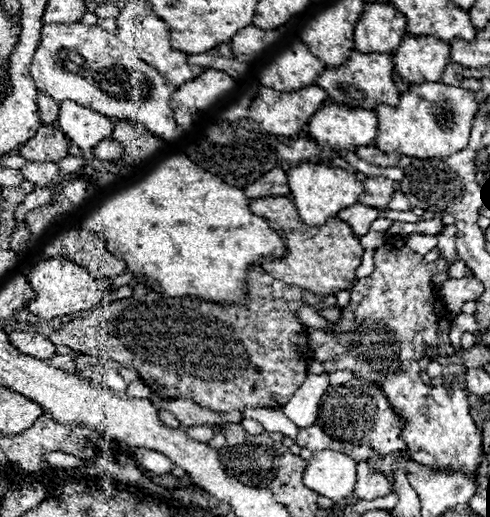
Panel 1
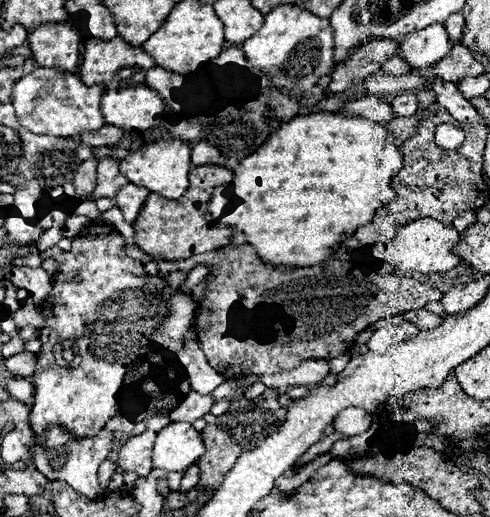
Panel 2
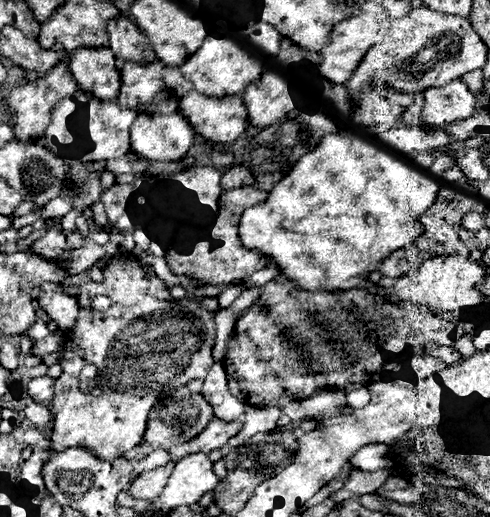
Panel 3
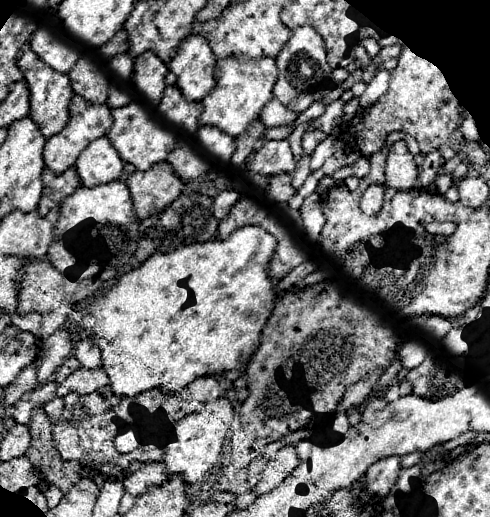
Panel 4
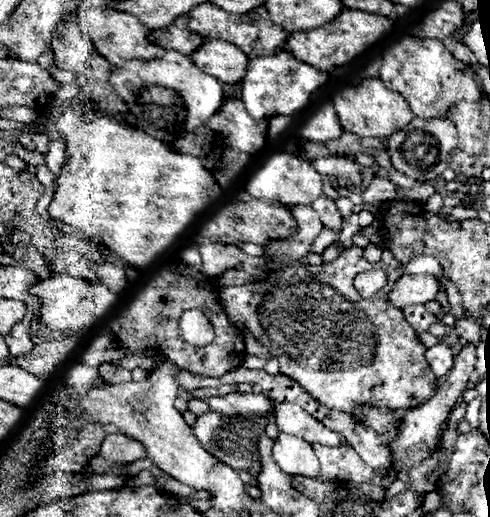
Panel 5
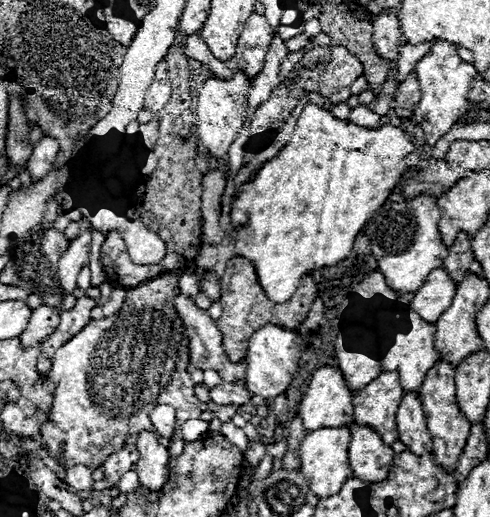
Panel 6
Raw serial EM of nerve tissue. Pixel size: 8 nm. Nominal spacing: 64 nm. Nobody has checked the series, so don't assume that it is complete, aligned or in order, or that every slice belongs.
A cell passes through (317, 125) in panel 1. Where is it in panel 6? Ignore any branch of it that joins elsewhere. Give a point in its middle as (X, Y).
(326, 401)

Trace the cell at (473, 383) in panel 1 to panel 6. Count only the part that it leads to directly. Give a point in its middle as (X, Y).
(79, 477)

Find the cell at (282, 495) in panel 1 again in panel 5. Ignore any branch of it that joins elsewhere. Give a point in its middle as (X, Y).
(233, 441)

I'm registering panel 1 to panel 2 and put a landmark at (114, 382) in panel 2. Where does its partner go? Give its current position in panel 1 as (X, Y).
(390, 405)

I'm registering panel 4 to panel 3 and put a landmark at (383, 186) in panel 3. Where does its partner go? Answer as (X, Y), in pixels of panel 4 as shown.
(151, 339)

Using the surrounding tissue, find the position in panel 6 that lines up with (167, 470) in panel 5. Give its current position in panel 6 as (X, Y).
(16, 191)

